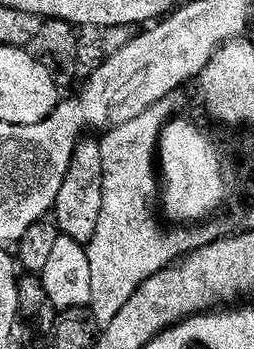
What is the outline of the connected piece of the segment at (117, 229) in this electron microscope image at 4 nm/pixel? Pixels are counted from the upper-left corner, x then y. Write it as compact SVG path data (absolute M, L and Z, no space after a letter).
M182 93L170 94L165 100L153 104L141 116L120 126L113 126L98 139L101 148L101 161L105 167L105 188L101 196L101 216L97 219L97 230L91 241L86 243L89 256L89 272L93 272L93 292L91 293L90 311L100 327L107 326L125 304L129 304L129 296L145 284L145 280L152 278L157 272L166 270L168 266L184 259L202 246L207 246L213 240L212 235L190 234L190 229L175 228L172 234L166 234L159 227L157 217L157 199L161 194L161 179L157 173L157 151L159 148L159 134L163 127L180 113L183 106Z

